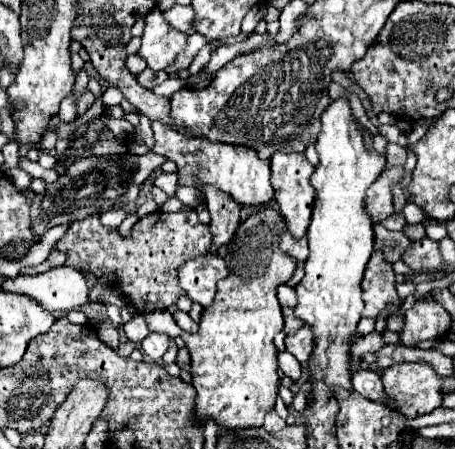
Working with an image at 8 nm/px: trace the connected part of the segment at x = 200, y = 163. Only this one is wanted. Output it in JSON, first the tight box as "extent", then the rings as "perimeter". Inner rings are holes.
{"extent":[151,122,273,206],"perimeter":[[[151,122],[155,132],[153,152],[167,156],[179,168],[179,184],[195,186],[193,180],[211,184],[217,190],[229,194],[239,206],[261,206],[273,198],[273,188],[269,182],[269,162],[261,160],[253,148],[213,144],[205,138],[185,138],[181,132],[165,128],[161,122]]]}

